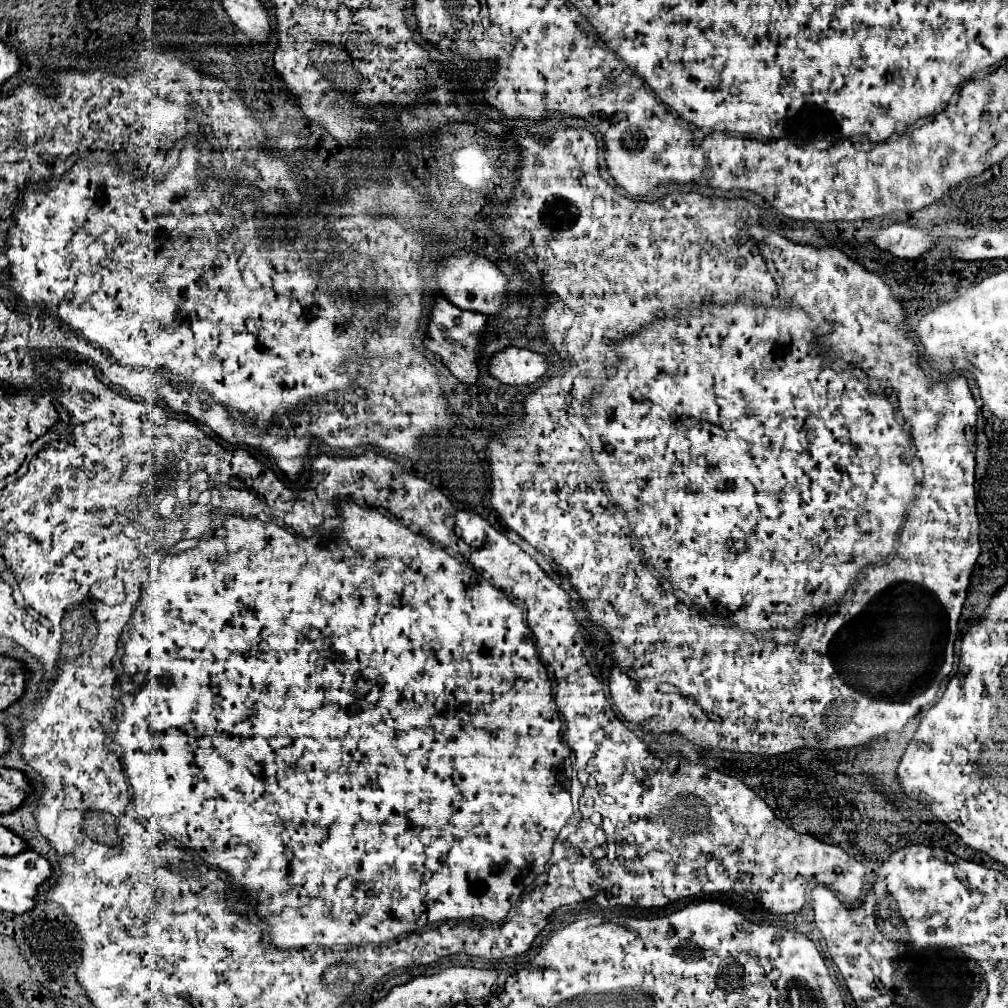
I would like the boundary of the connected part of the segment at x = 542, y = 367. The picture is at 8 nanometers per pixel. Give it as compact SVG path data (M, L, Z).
M515 346L497 352L489 360L489 376L511 386L533 384L547 372L547 368L549 364L541 354Z

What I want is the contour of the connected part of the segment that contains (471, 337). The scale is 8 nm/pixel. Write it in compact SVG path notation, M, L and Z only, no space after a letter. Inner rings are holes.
M437 296L433 302L433 310L429 316L429 328L427 328L427 340L425 346L433 352L441 356L441 362L451 370L451 374L467 384L475 384L477 382L477 354L483 346L481 338L485 332L485 324L487 318L483 314L477 312L469 312L469 310L461 310L457 306L453 306L447 298Z

